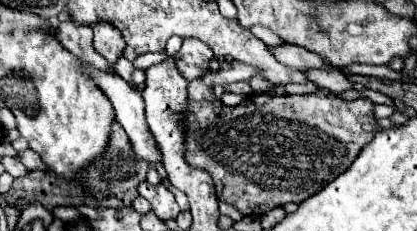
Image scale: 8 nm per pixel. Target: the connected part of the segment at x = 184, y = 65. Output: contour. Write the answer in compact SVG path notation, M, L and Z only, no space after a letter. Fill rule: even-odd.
M186 39L182 43L182 49L174 55L180 73L188 81L202 77L202 73L208 69L208 61L212 57L214 57L212 49L206 43L202 43L200 39Z

